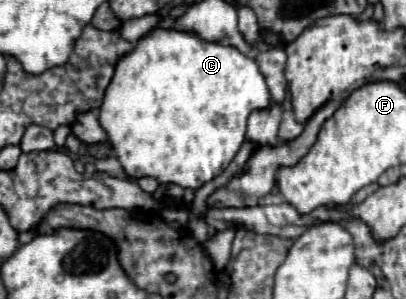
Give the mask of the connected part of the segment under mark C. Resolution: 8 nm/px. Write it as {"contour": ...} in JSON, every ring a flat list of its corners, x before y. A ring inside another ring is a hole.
{"contour":[[152,28,136,42,134,50,124,54,116,64,116,74,106,88,98,116,100,126,106,130,108,140,130,178,152,176,162,184,178,184,196,190,232,162,244,142,250,112,266,108,268,104,270,92,258,62,242,54,236,46,206,42,194,32]]}

